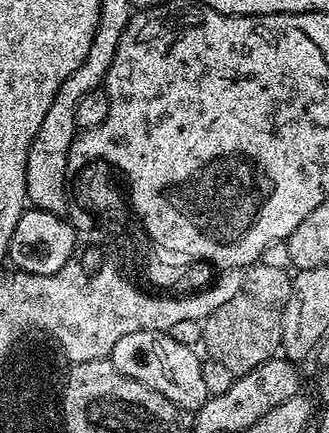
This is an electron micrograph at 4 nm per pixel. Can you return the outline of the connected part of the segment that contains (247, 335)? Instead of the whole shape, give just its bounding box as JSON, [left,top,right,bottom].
[202,294,281,377]

